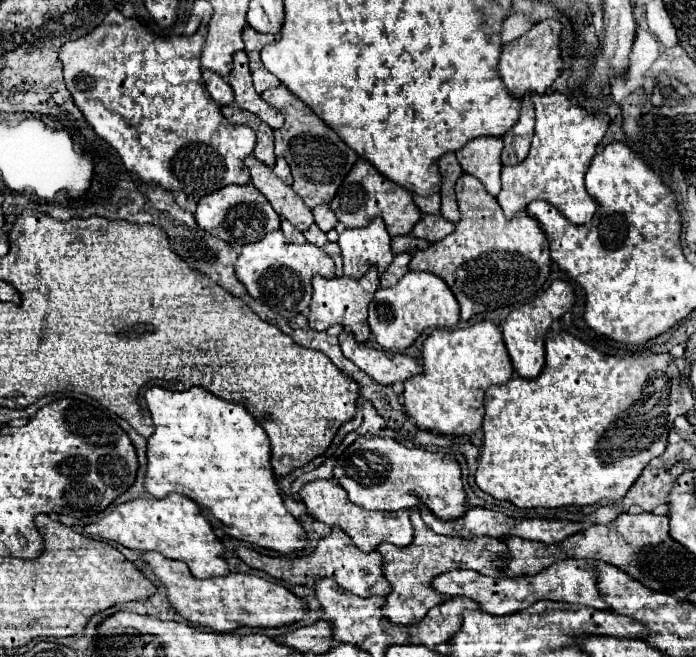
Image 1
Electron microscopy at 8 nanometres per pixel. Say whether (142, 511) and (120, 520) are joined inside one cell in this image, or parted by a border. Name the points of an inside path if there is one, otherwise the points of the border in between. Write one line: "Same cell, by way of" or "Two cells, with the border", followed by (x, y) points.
Same cell, by way of (121, 525)

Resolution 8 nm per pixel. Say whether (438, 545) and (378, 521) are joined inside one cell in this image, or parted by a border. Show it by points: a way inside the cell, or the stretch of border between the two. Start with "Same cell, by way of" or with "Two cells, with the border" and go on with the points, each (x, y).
Two cells, with the border (377, 551), (378, 546), (383, 543), (393, 544), (400, 548), (405, 548), (412, 544), (414, 527), (411, 521), (410, 509)

